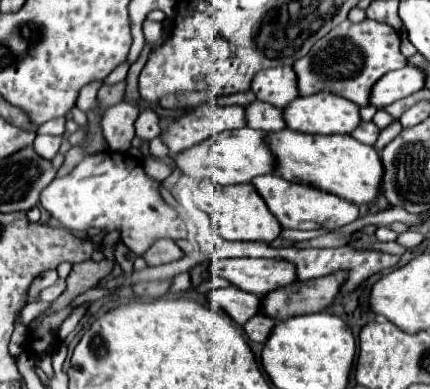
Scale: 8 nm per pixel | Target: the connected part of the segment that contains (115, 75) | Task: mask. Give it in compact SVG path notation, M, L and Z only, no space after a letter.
M121 63L103 83L105 83L105 85L115 85L115 83L119 83L119 81L125 81L127 71L129 71L129 65L127 65L127 63Z

